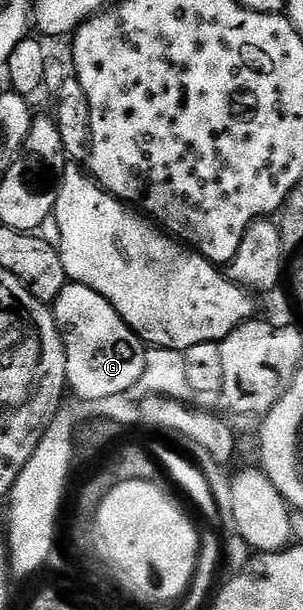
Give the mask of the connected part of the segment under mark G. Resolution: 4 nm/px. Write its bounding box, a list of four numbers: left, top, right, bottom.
[54,282,146,399]

